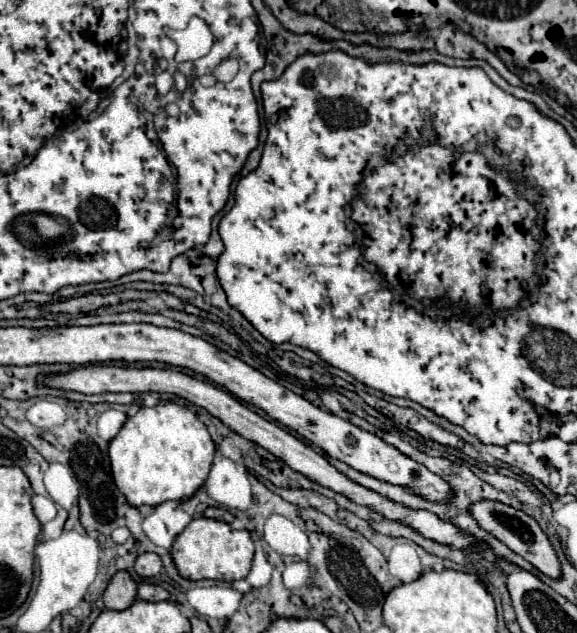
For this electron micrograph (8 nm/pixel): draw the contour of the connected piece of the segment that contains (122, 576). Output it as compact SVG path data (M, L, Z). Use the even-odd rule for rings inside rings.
M118 571L110 579L110 583L104 591L106 609L122 611L122 609L130 607L134 599L136 599L136 581L132 579L132 575L128 571Z

